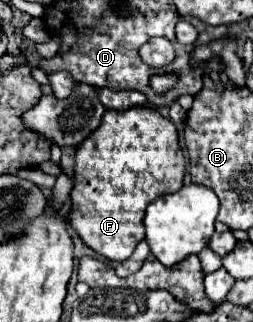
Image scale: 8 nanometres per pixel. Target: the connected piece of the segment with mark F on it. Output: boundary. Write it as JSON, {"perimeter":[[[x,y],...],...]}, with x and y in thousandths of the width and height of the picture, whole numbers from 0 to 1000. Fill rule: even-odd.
{"perimeter":[[[534,326],[486,351],[415,345],[391,401],[352,419],[304,457],[289,593],[281,593],[281,668],[273,699],[304,717],[336,761],[352,761],[391,792],[431,811],[494,811],[534,761],[573,742],[565,668],[573,643],[636,606],[692,599],[715,587],[731,550],[731,488],[708,457],[708,425],[692,388],[652,370],[621,339],[581,326]]]}

